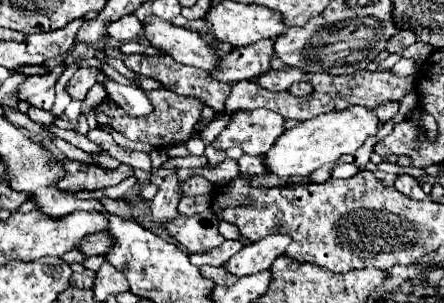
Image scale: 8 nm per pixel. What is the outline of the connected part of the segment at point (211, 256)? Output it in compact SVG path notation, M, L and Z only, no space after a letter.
M225 240L219 248L207 250L207 252L197 252L197 254L189 254L191 264L195 264L197 268L209 264L209 266L223 266L235 252L239 252L243 248L243 244L239 240Z

